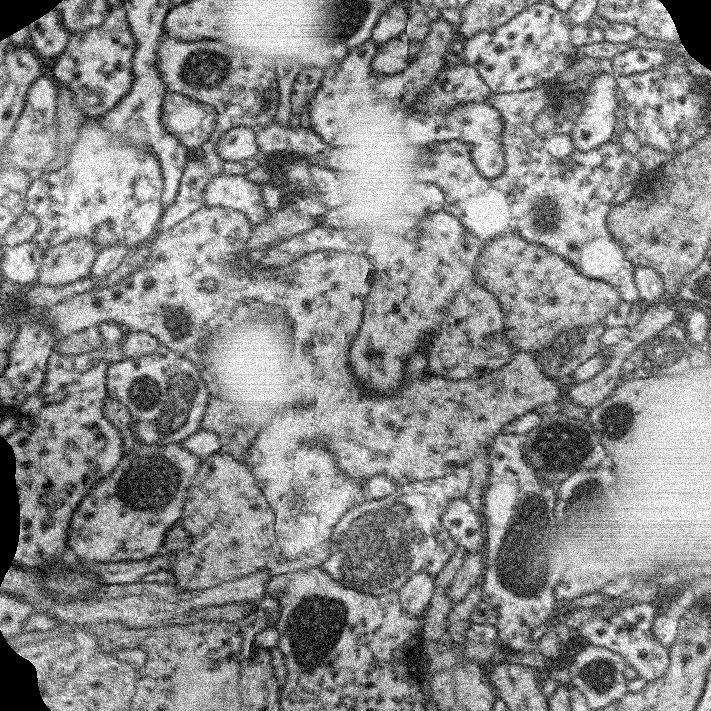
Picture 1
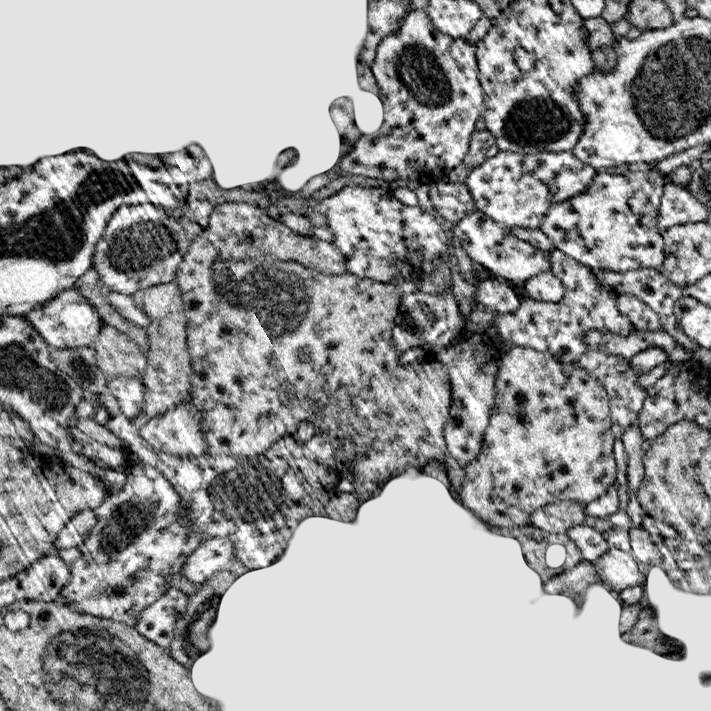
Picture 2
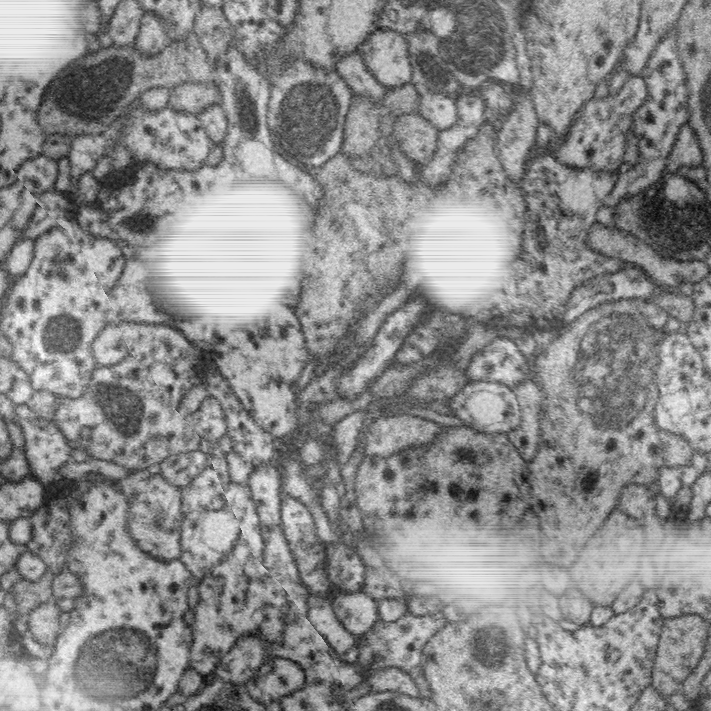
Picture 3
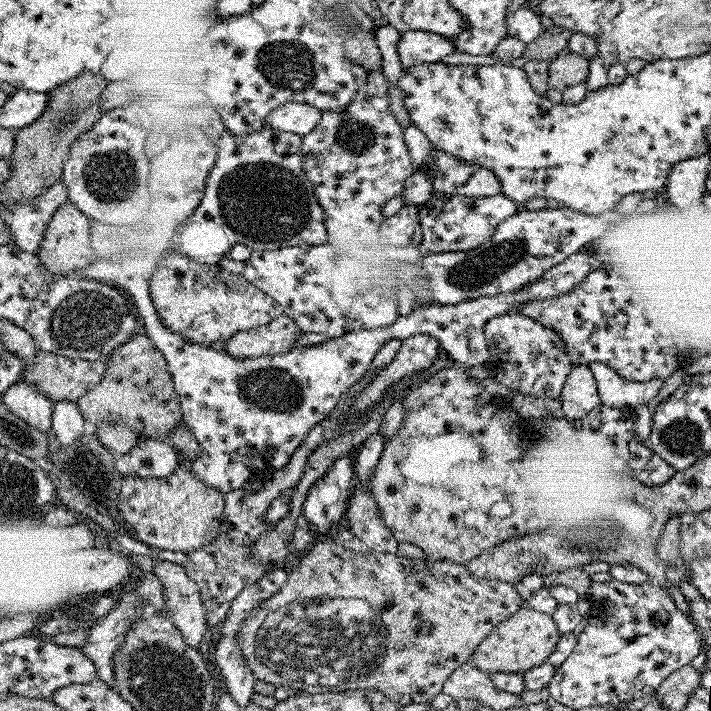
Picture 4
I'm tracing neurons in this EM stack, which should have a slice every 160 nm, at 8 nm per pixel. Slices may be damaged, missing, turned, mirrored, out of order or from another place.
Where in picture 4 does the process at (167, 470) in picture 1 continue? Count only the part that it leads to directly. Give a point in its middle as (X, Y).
(24, 401)

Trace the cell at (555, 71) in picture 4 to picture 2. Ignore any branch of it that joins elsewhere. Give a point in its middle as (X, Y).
(645, 13)

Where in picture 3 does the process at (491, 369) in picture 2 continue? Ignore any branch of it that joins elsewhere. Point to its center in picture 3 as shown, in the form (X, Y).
(392, 434)

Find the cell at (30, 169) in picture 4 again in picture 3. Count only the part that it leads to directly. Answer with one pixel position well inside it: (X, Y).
(86, 98)

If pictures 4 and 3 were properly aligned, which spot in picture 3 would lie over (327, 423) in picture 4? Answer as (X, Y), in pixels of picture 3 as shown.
(396, 361)

